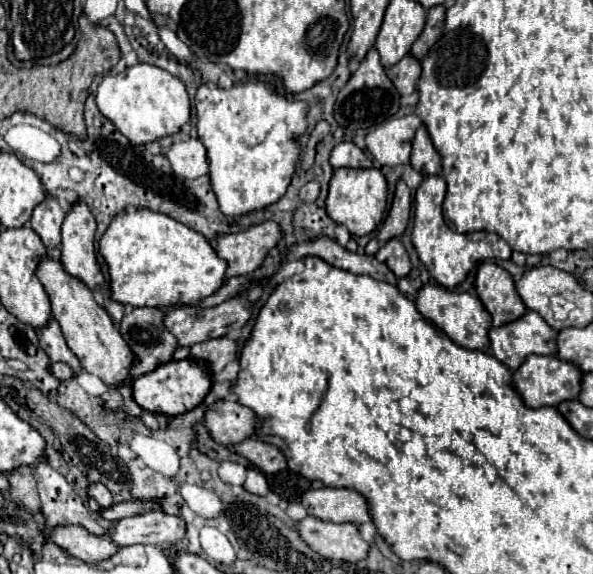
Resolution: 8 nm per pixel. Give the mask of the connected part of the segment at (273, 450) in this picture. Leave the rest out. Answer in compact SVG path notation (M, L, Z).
M245 439L237 445L231 447L231 451L243 455L245 459L251 461L251 465L255 465L259 471L263 473L279 473L281 469L285 469L285 457L281 455L281 451L269 443L257 441L257 439Z

